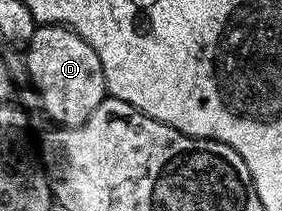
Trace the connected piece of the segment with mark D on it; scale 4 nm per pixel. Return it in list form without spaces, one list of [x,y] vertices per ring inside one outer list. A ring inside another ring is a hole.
[[[42,24],[29,40],[23,56],[27,78],[29,77],[34,91],[37,92],[38,99],[41,100],[42,111],[53,120],[50,122],[61,127],[81,125],[91,115],[91,111],[95,111],[95,107],[99,107],[99,103],[105,100],[107,94],[99,55],[95,55],[93,48],[72,29],[66,29],[64,25]]]

